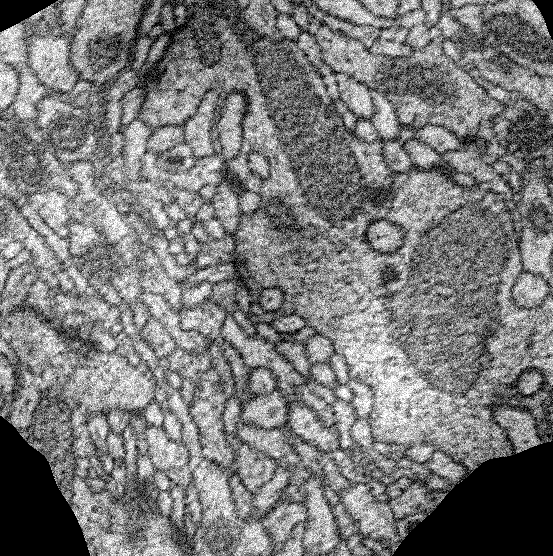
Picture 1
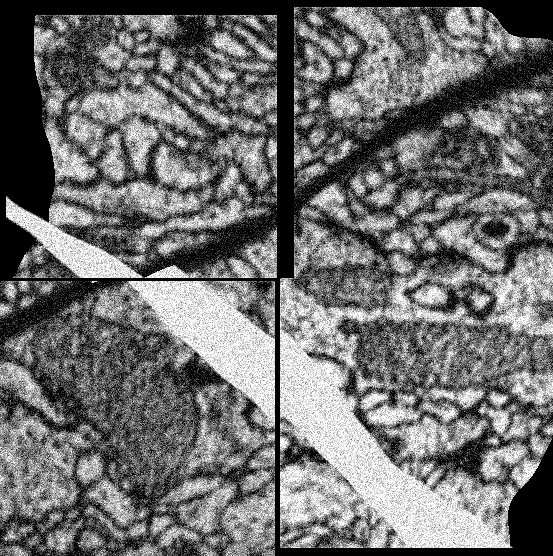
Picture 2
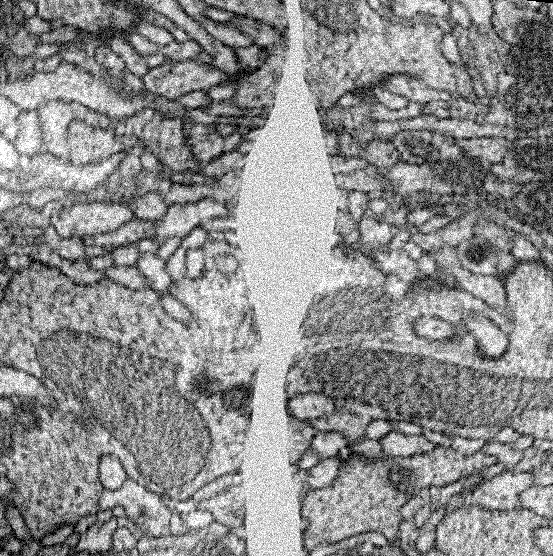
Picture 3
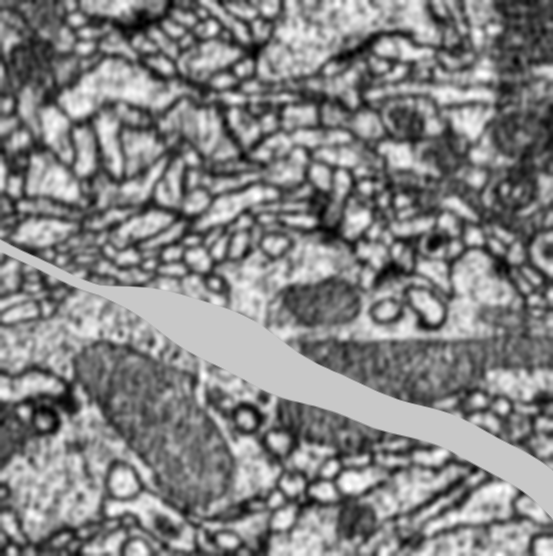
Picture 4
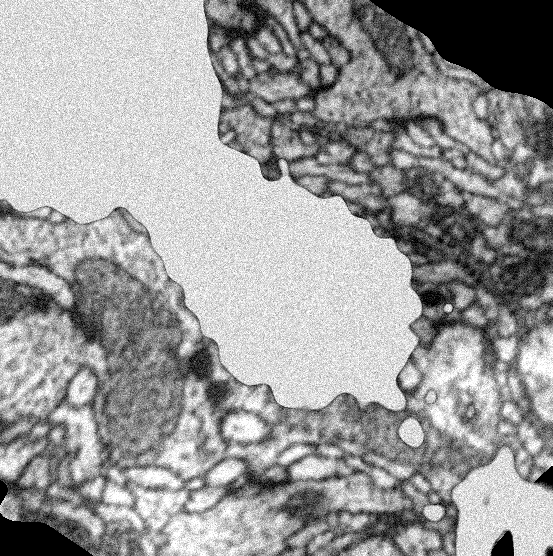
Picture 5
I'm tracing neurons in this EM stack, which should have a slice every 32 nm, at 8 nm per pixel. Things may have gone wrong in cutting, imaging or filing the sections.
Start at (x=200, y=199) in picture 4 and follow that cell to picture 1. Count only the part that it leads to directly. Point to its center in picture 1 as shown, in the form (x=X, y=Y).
(x=261, y=381)

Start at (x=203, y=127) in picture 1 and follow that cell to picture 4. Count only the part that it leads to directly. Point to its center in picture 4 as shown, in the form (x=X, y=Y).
(x=437, y=272)

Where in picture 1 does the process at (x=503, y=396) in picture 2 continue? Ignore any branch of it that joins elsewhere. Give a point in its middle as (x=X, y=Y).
(x=287, y=27)

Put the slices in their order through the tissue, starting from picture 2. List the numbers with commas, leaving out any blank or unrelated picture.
2, 5, 3, 4, 1

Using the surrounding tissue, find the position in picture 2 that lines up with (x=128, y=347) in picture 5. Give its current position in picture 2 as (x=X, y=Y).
(x=113, y=403)

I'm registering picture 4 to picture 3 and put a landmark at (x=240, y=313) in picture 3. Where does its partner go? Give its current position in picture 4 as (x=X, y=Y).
(x=276, y=289)

